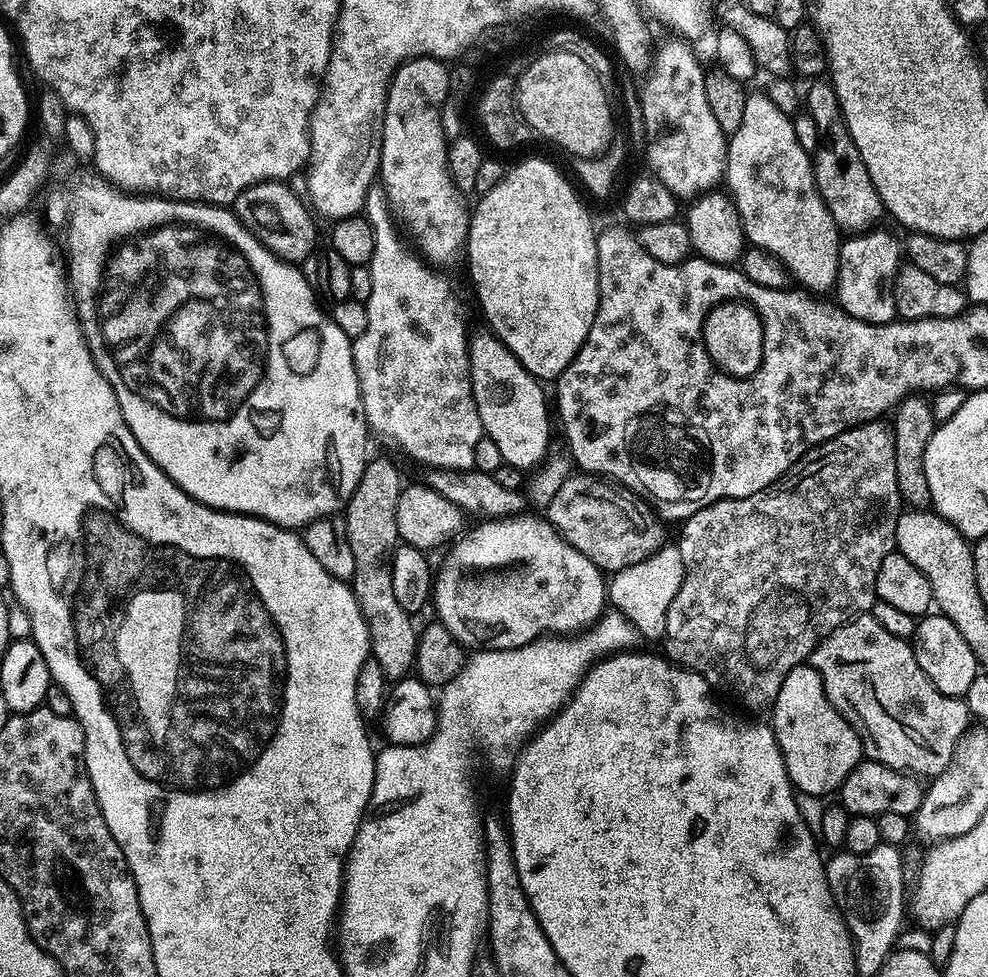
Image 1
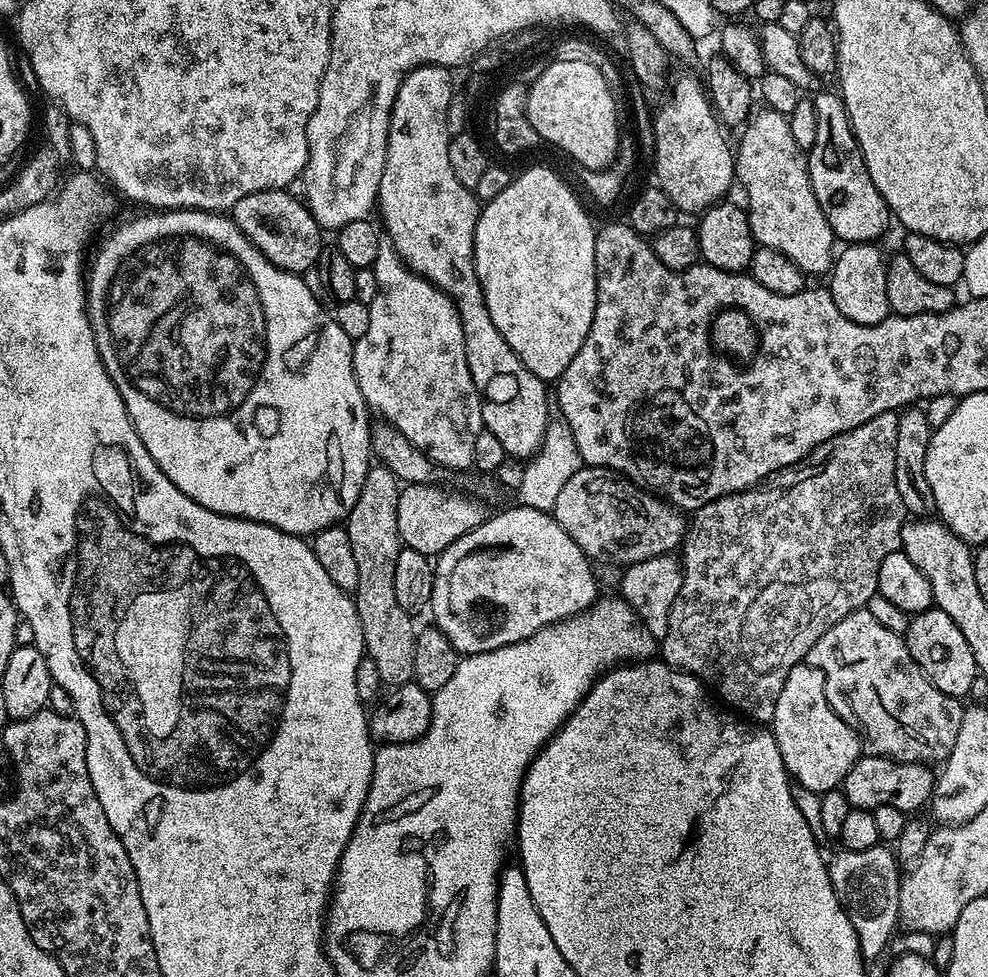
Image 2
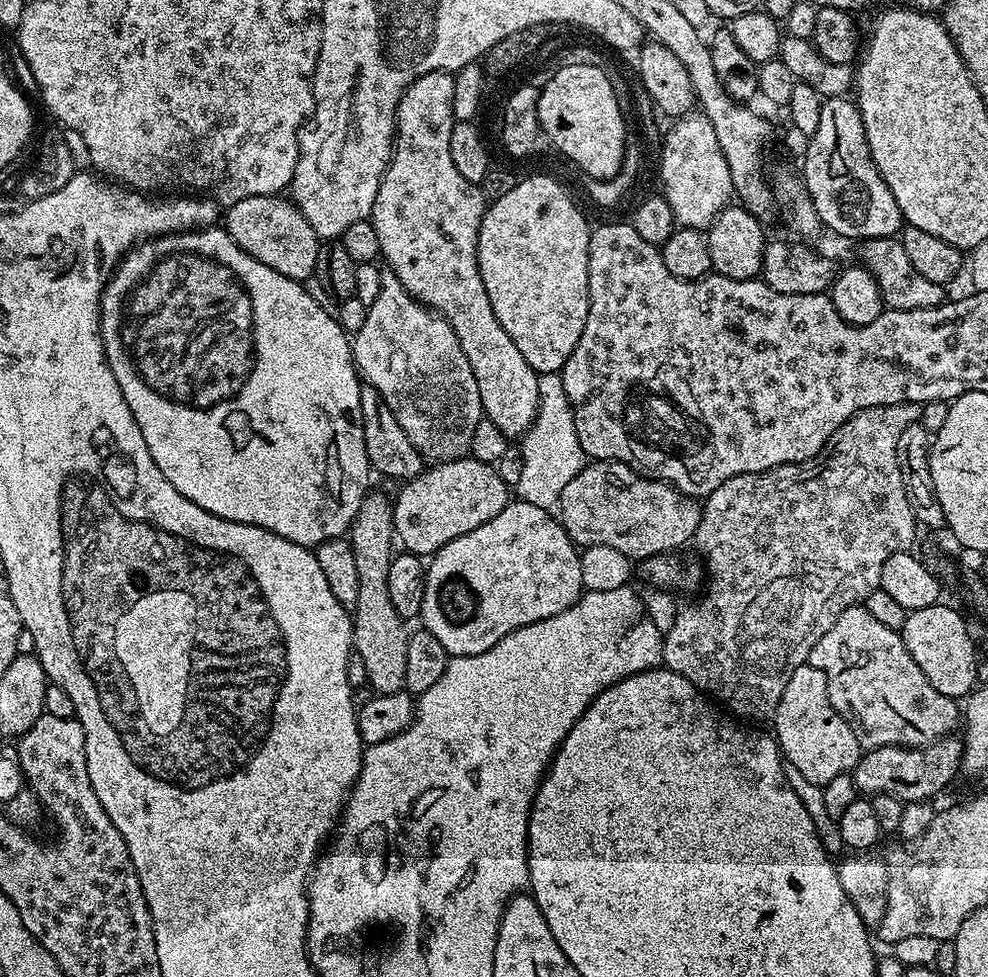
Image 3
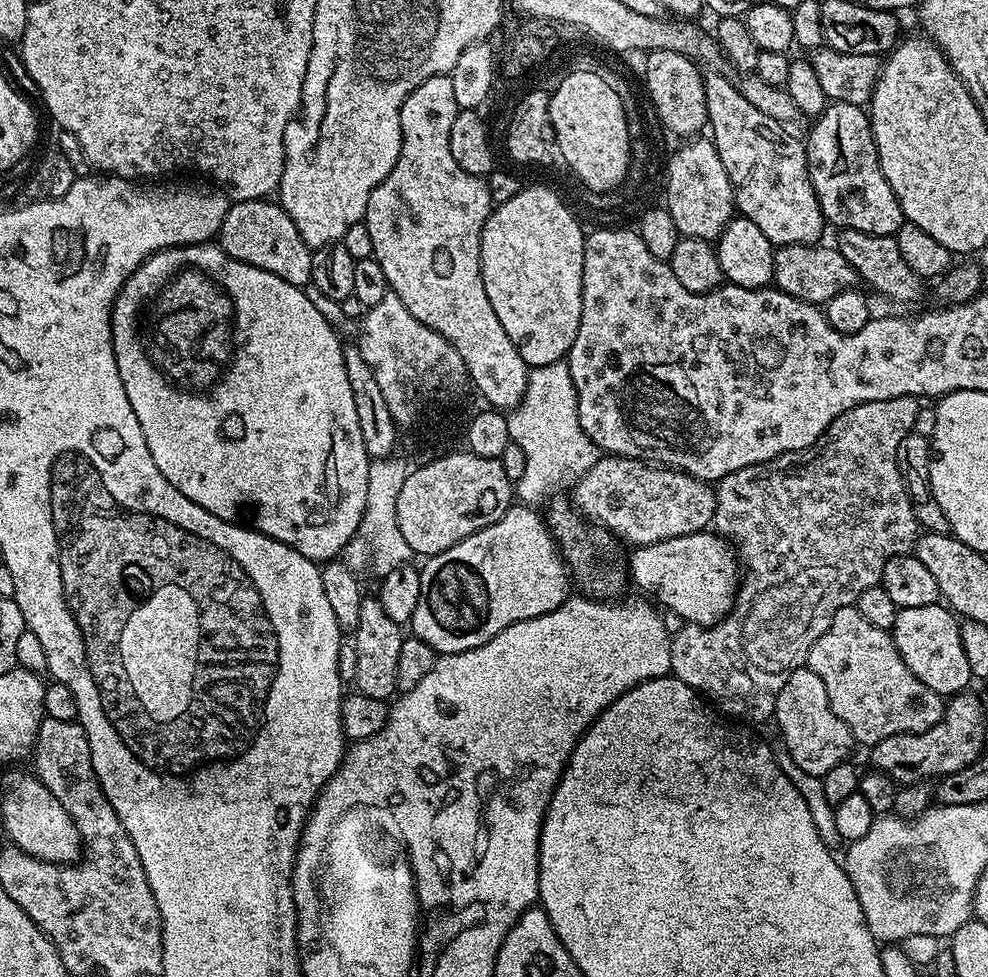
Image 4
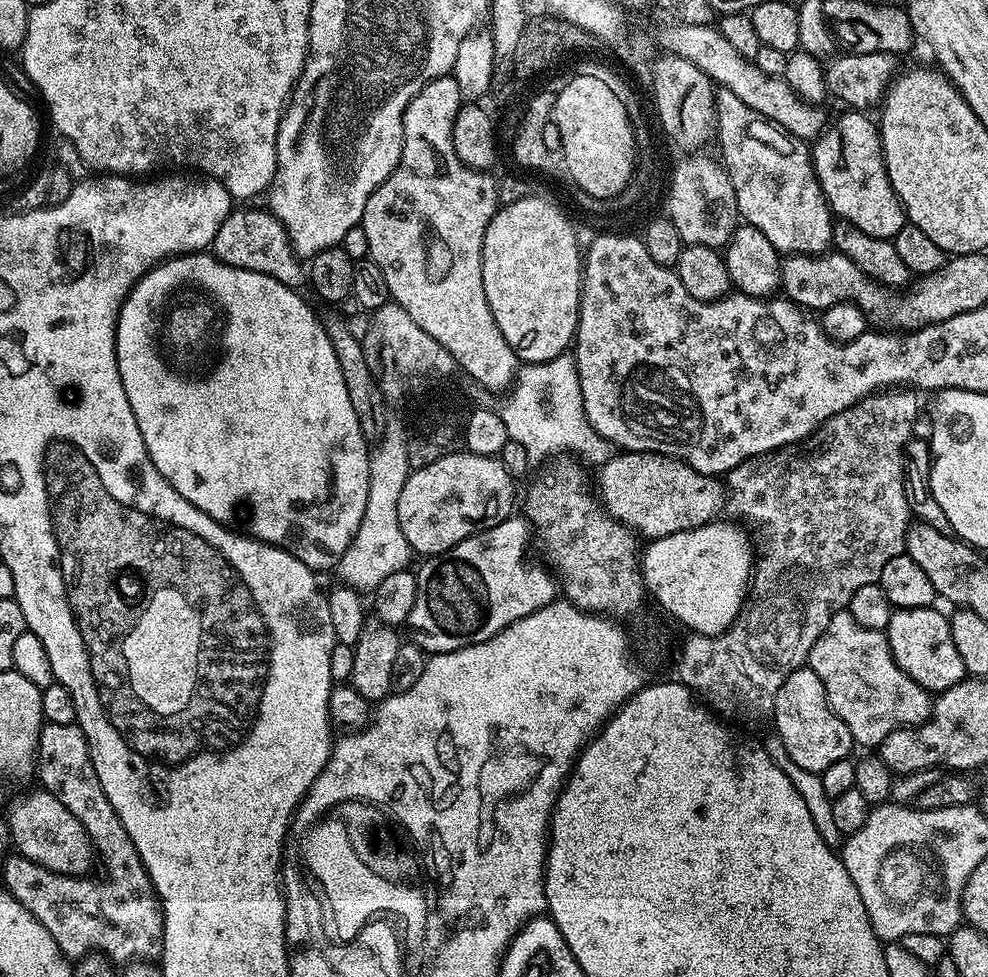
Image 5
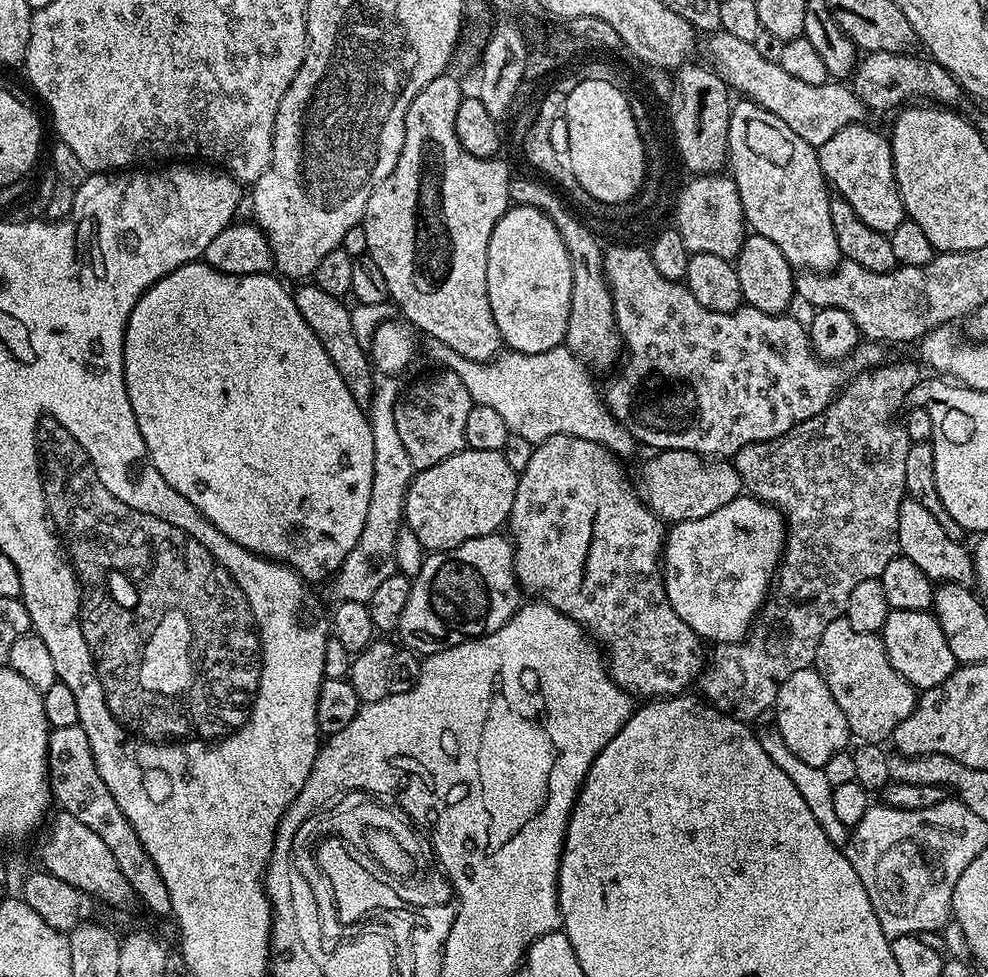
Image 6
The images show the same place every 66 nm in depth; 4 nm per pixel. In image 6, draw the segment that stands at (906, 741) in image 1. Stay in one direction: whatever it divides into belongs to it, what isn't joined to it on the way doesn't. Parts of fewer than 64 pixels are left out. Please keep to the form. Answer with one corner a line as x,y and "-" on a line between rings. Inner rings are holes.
843,618
830,622
826,630
822,630
822,638
818,638
818,650
814,661
816,673
830,686
830,694
834,694
834,702
846,714
848,731
860,742
884,742
891,737
892,732
916,708
918,699
917,689
913,688
894,666
890,666
890,658
884,649
883,639
875,632
859,632
850,626
850,622

